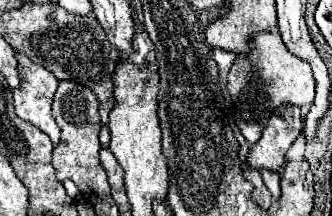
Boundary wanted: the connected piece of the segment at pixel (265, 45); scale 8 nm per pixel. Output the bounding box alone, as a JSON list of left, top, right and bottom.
[228,31,316,145]

